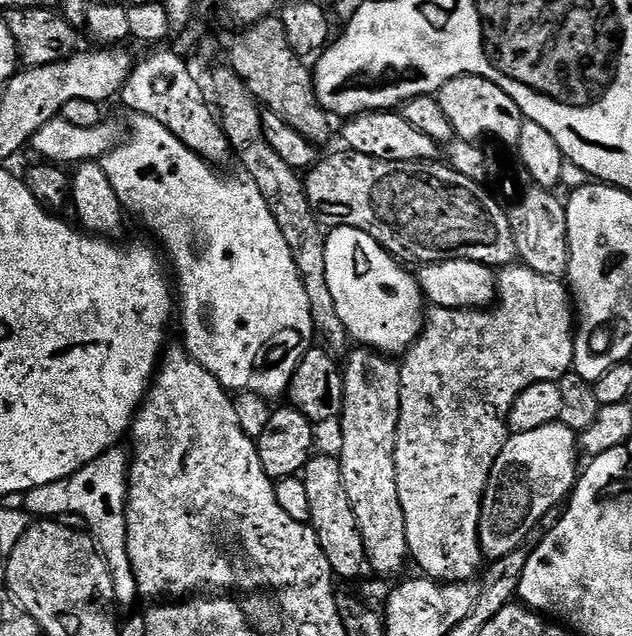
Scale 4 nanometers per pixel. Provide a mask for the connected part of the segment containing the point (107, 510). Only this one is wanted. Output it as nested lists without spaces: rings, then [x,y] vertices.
[[[123,447],[108,448],[94,462],[82,466],[68,480],[50,482],[50,486],[38,486],[26,493],[22,507],[32,518],[64,518],[69,512],[80,520],[85,520],[86,531],[96,543],[96,549],[104,557],[110,578],[114,582],[114,594],[121,609],[138,604],[140,591],[130,566],[126,546],[126,518],[124,511],[128,505],[128,469],[130,456]]]

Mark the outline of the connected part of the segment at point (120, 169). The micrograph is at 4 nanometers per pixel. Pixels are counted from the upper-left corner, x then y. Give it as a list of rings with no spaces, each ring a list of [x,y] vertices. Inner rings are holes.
[[[133,115],[131,120],[132,128],[136,132],[126,136],[123,142],[117,144],[98,162],[102,170],[106,170],[106,178],[110,178],[110,186],[114,186],[114,194],[118,194],[120,207],[125,213],[132,215],[133,212],[168,247],[168,252],[172,255],[172,264],[176,267],[177,278],[180,279],[178,308],[179,311],[180,308],[184,311],[184,341],[182,341],[184,351],[212,374],[223,388],[228,389],[229,393],[253,392],[265,398],[283,397],[294,378],[294,370],[298,370],[302,358],[308,353],[308,349],[313,347],[314,329],[310,314],[310,298],[306,298],[306,286],[302,286],[298,266],[294,266],[294,254],[290,254],[290,246],[286,246],[286,238],[282,238],[282,230],[278,230],[278,222],[274,222],[274,214],[270,214],[270,206],[266,206],[266,198],[262,198],[258,186],[247,178],[239,180],[236,176],[219,176],[216,173],[219,171],[213,165],[188,149],[170,130],[162,126],[161,122],[139,115]],[[188,244],[200,248],[200,253],[195,256],[188,249]]]

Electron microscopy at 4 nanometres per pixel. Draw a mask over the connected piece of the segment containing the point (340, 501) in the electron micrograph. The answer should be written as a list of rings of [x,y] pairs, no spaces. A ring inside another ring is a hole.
[[[313,455],[308,465],[304,467],[302,479],[310,501],[308,524],[316,531],[316,537],[322,546],[322,554],[326,554],[326,562],[330,562],[332,567],[333,577],[354,579],[360,571],[365,571],[368,555],[362,542],[362,534],[358,530],[358,522],[354,518],[354,510],[350,506],[350,498],[346,498],[346,486],[342,482],[339,459],[335,455]]]

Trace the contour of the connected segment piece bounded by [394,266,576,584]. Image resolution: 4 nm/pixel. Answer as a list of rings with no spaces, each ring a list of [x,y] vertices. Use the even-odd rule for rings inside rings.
[[[509,266],[495,277],[496,301],[487,310],[469,310],[467,308],[434,308],[429,307],[424,317],[424,331],[414,341],[412,347],[403,353],[400,364],[400,413],[398,414],[398,430],[396,431],[396,477],[398,478],[398,502],[402,502],[402,514],[406,514],[406,542],[408,555],[421,568],[423,575],[429,580],[441,584],[466,584],[475,581],[481,571],[480,563],[486,557],[480,550],[480,515],[482,514],[482,498],[488,485],[490,474],[494,470],[494,462],[498,454],[502,454],[510,429],[507,418],[514,402],[530,386],[541,384],[547,380],[558,382],[564,375],[571,373],[576,359],[576,342],[574,339],[574,304],[570,299],[569,289],[564,280],[546,278],[534,270],[523,266]]]

